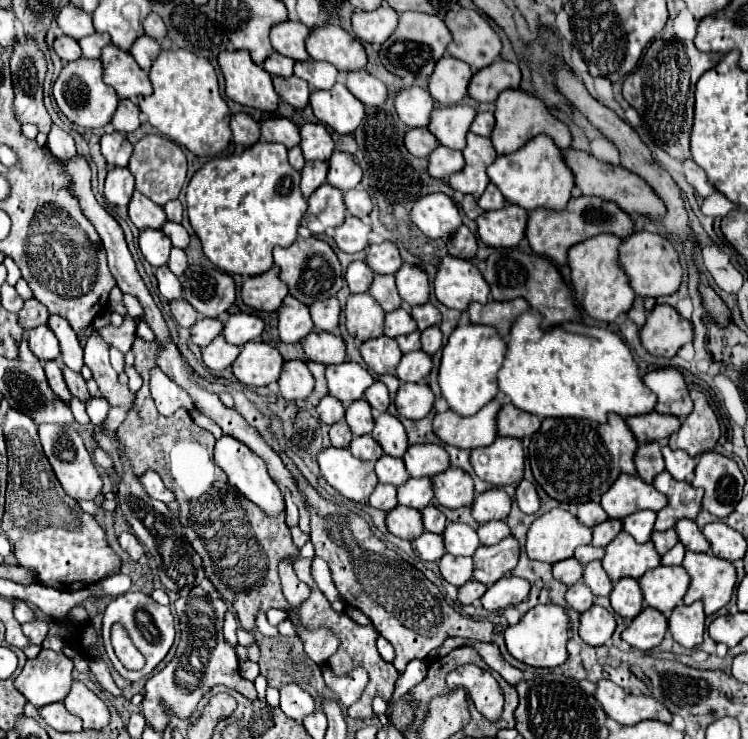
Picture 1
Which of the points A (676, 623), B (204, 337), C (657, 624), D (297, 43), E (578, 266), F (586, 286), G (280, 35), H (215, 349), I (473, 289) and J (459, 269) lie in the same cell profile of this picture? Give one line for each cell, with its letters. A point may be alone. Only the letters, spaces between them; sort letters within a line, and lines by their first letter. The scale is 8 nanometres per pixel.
A
B
C
D G
E F
H
I J

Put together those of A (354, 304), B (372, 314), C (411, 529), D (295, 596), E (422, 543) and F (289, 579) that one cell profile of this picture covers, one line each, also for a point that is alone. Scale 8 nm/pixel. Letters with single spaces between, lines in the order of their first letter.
A B
C
D F
E

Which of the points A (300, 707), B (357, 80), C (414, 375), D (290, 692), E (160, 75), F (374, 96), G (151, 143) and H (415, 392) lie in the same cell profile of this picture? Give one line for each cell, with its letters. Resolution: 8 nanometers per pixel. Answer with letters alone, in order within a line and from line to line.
A D
B F
C
E
G
H

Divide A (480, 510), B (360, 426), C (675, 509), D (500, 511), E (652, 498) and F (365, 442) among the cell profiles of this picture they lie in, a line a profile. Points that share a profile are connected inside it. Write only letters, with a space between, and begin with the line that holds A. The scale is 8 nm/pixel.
A D
B
C
E
F

